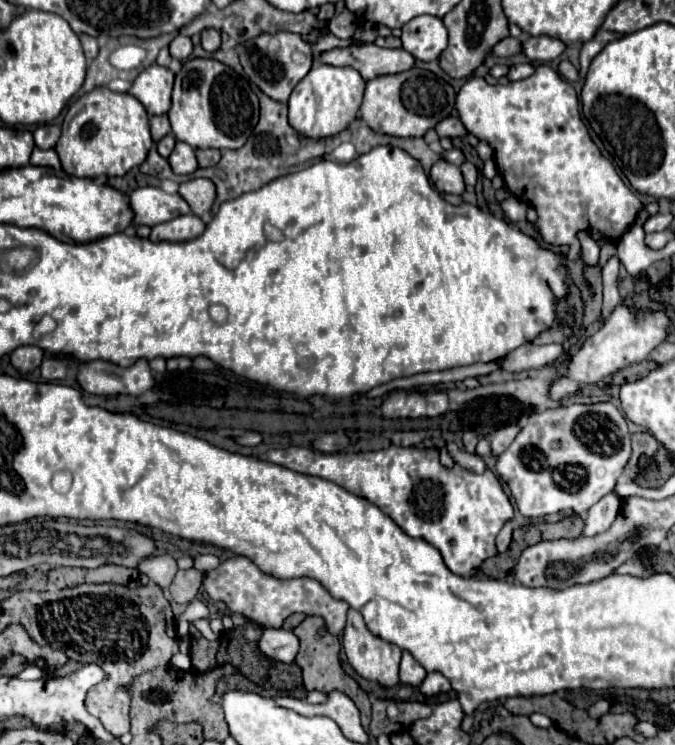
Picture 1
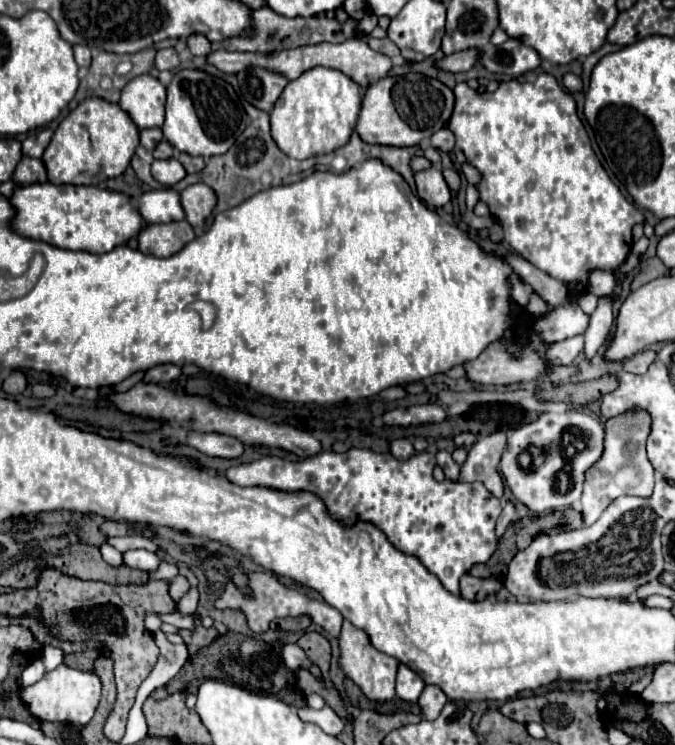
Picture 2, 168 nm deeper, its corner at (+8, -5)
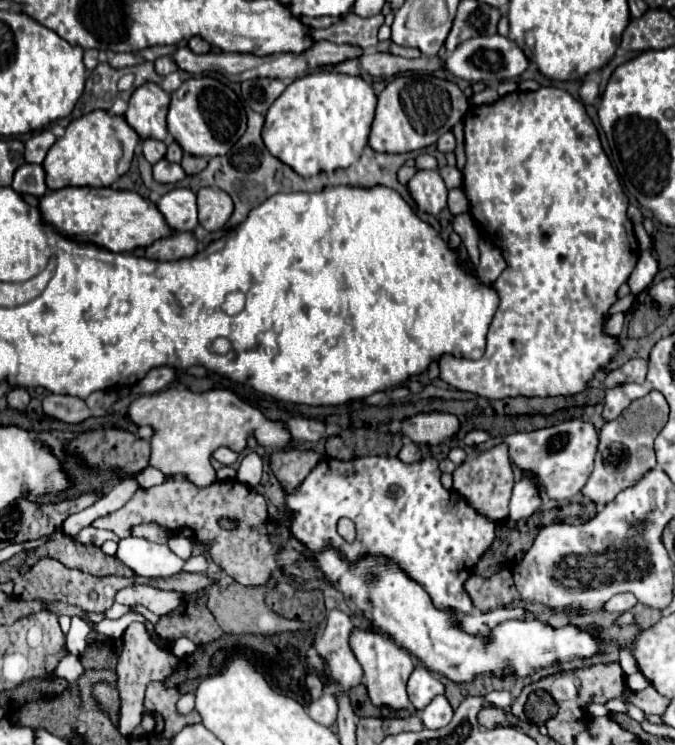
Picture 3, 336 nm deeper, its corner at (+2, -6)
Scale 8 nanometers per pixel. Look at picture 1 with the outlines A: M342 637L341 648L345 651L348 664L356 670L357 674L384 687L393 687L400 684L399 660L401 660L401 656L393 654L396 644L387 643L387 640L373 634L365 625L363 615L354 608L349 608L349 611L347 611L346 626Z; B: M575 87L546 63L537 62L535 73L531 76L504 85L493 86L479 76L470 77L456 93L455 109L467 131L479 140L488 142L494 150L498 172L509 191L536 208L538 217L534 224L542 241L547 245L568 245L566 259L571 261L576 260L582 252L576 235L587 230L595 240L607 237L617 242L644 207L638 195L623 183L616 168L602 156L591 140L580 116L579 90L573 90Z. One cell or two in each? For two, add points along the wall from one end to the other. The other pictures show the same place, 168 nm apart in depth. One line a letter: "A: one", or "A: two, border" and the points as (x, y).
A: one
B: one

